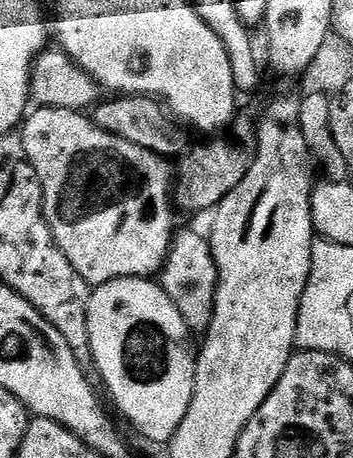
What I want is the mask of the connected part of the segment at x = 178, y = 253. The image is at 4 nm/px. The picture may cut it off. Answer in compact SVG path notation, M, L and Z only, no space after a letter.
M179 228L170 245L170 253L162 266L160 284L168 299L176 303L176 311L184 315L184 323L188 323L191 334L205 334L212 323L216 291L218 290L218 268L212 255L212 247L205 236L202 237L194 229Z

